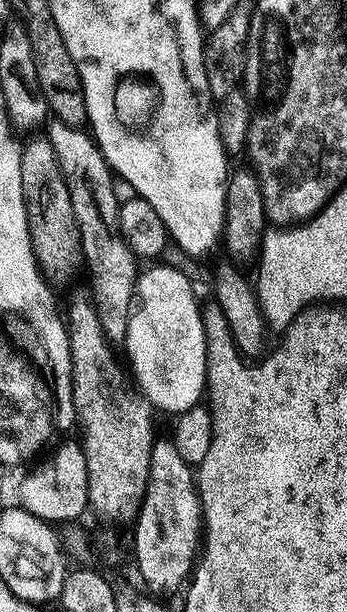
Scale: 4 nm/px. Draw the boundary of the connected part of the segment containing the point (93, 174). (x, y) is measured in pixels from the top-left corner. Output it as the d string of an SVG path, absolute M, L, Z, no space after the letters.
M60 120L48 121L45 129L49 144L53 144L53 152L57 152L61 176L65 176L65 188L69 188L73 216L79 225L82 257L85 262L87 258L91 265L91 294L101 326L112 343L122 343L127 337L127 319L137 298L137 279L141 266L119 231L121 198L115 195L115 186L111 183L113 171L99 151L94 137L86 129L70 126Z

